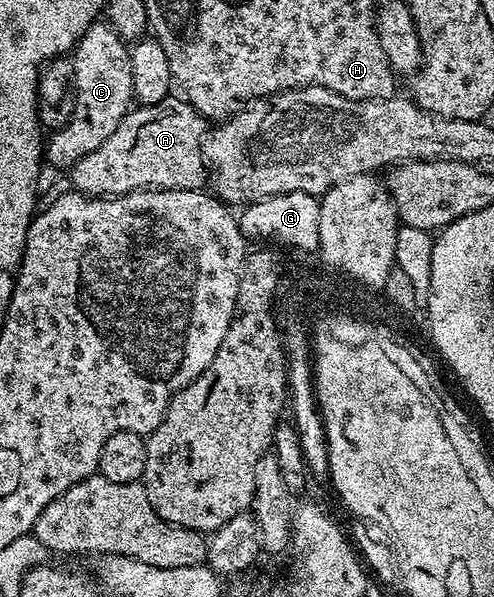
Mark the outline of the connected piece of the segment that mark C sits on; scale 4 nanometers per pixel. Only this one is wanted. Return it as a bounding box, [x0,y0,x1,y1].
[43,20,134,168]

